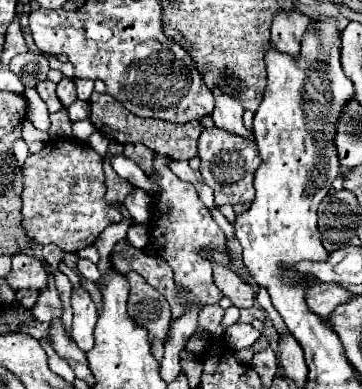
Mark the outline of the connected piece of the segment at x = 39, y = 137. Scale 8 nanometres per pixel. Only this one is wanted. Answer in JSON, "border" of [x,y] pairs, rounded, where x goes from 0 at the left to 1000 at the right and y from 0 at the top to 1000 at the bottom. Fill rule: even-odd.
{"border":[[[77,303],[66,311],[72,314],[61,316],[61,355],[66,355],[66,365],[72,365],[77,380],[83,380],[83,396],[99,396],[99,391],[110,391],[110,386],[122,380],[122,370],[138,360],[138,350],[133,350],[127,339],[99,334]]]}

